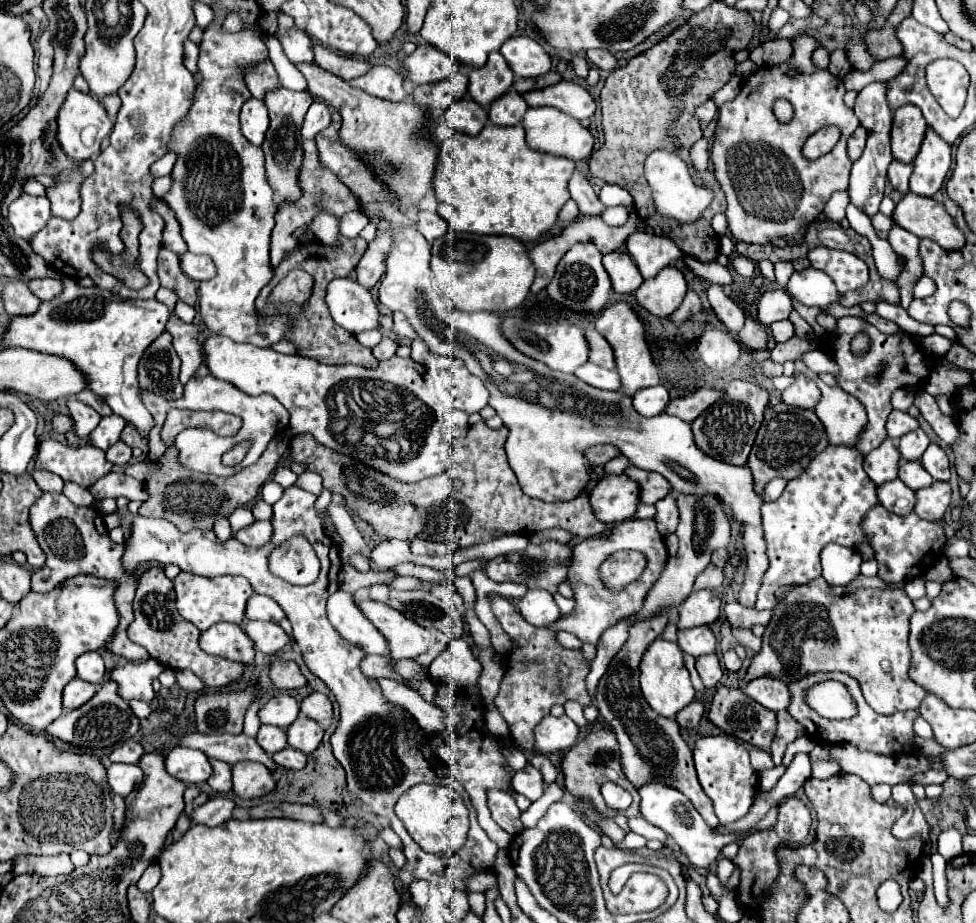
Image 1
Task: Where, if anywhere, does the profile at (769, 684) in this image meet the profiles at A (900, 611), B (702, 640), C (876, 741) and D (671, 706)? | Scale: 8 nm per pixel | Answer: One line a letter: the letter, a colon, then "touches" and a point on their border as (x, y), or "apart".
A: touches (767, 676)
B: apart
C: touches (790, 697)
D: apart

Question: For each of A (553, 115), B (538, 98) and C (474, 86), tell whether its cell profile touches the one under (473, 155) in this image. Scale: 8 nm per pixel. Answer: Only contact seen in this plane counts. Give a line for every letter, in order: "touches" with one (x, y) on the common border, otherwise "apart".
A: touches (541, 151)
B: apart
C: apart

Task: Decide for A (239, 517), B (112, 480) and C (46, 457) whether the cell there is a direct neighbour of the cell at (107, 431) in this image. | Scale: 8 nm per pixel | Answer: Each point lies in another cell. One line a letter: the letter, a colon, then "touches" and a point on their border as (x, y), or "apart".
A: apart
B: apart
C: touches (96, 447)

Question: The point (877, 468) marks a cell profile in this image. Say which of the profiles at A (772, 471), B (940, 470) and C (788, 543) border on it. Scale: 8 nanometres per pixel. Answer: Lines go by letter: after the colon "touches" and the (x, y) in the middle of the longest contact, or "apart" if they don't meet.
A: apart
B: apart
C: touches (867, 473)

